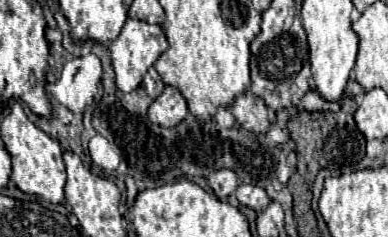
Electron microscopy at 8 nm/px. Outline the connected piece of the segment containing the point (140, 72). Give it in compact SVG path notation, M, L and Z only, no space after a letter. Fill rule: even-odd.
M127 19L127 23L123 25L119 37L111 43L111 61L113 61L113 69L117 75L117 87L123 93L131 93L139 87L143 75L147 73L147 69L157 61L157 57L167 51L167 37L161 25L149 25L145 21L139 19Z

